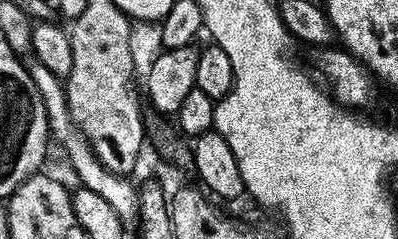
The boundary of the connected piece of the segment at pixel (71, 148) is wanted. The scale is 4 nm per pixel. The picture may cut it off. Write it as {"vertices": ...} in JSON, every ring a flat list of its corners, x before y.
{"vertices":[[34,58,29,59,26,64,30,78,36,84,38,94,44,103,44,109,48,115,48,130,53,141,60,143,62,151,68,155,68,164,76,171,76,176,80,179,79,183,83,187,94,190,94,194,102,194,102,198,106,198,106,202,110,202,110,206,114,206,115,212,122,217,125,222,132,222,137,219,139,214,140,197,138,188,131,179,115,176,113,172,108,172,102,162,98,162,98,158,90,150,90,146,84,141,84,135,80,133,80,129,70,118,70,110,66,102,66,94,64,93,64,84,61,77,50,74,50,70,46,70,46,66,42,66,42,62,38,62]]}

